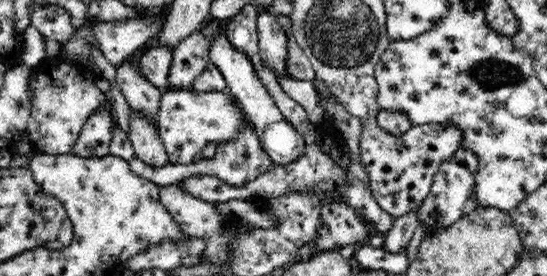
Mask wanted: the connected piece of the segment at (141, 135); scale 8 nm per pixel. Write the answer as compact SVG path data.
M133 112L133 116L135 120L131 120L131 134L129 134L129 140L133 142L133 156L143 160L151 168L171 164L165 142L155 130L153 120L149 120L139 112Z

